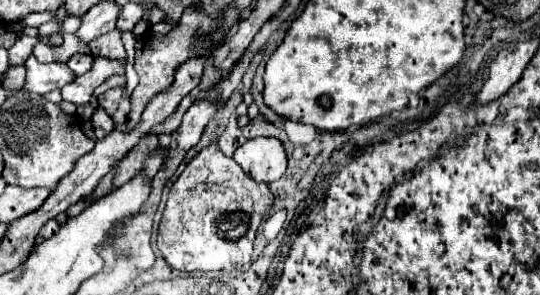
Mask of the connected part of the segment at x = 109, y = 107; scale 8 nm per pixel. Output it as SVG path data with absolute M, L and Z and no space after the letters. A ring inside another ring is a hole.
M115 86L111 90L107 90L105 94L99 96L99 106L103 106L109 114L113 114L119 106L119 102L123 100L123 94L125 94L125 88L123 86Z

